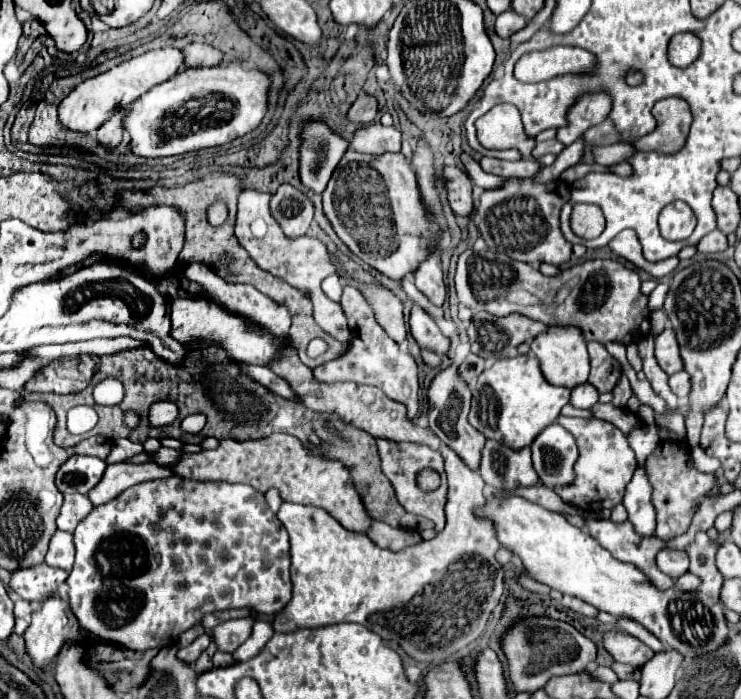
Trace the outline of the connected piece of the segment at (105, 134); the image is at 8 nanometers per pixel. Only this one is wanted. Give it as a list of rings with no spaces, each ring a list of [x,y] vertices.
[[[114,115],[112,119],[108,119],[108,123],[104,123],[104,125],[100,125],[98,127],[98,131],[96,131],[96,141],[104,147],[104,149],[108,149],[108,151],[112,151],[112,149],[116,149],[118,147],[118,143],[122,141],[122,127],[120,127],[120,115]]]

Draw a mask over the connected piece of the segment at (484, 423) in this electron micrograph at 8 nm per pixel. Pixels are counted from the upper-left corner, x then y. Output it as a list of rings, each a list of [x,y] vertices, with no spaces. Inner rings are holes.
[[[516,355],[496,361],[478,377],[478,383],[472,387],[472,409],[468,421],[472,427],[482,429],[486,439],[500,441],[512,451],[518,451],[528,447],[538,433],[552,425],[568,401],[570,391],[566,387],[552,387],[544,379],[534,355]],[[488,387],[492,389],[492,405],[488,405]]]

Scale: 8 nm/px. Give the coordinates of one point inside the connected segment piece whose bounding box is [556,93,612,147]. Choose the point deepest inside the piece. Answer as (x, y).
(592, 109)

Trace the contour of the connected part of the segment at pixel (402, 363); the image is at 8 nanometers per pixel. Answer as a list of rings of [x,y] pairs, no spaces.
[[[346,287],[342,291],[342,309],[348,317],[348,325],[352,339],[342,357],[328,361],[316,367],[316,379],[320,381],[354,381],[364,385],[374,385],[382,389],[390,399],[400,401],[408,409],[408,419],[412,421],[418,415],[418,365],[410,353],[400,351],[398,343],[392,341],[384,329],[376,323],[370,307],[364,297],[354,289]]]

